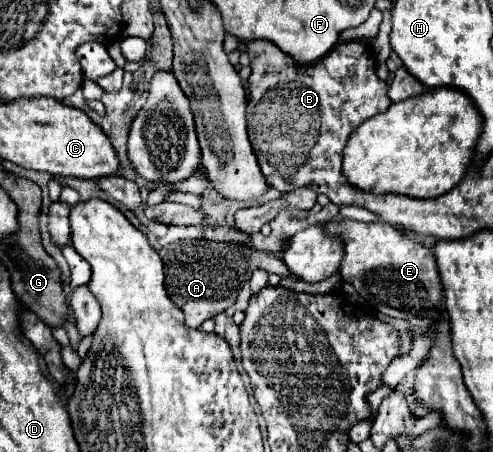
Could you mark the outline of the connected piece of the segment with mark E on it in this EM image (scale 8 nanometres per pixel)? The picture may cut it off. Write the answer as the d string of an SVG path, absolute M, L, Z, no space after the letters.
M336 214L334 218L320 222L320 226L328 236L336 236L344 244L344 258L338 268L342 282L352 284L356 292L378 312L392 318L404 318L414 332L410 354L404 358L394 358L390 368L384 372L382 386L394 388L396 382L420 366L428 348L432 346L428 328L434 326L438 318L438 306L442 304L442 282L438 276L436 260L432 252L414 236L408 236L400 228L386 222L366 224Z

